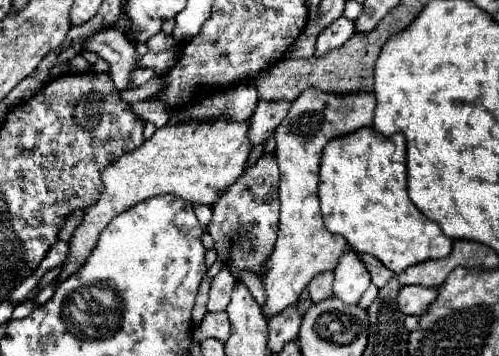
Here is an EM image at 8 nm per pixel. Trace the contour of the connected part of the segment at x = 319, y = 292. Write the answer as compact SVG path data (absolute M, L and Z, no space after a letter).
M329 271L329 273L323 273L323 275L317 275L317 277L307 285L311 301L313 301L313 303L321 303L321 301L333 297L331 287L333 287L333 273L331 273L331 271Z

